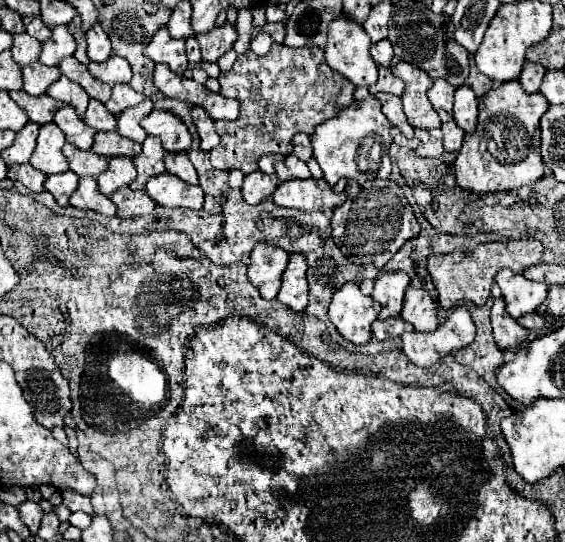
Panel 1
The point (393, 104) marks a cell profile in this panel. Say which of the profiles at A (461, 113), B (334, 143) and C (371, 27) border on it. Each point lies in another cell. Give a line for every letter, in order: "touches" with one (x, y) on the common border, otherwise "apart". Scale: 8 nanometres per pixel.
A: apart
B: touches (381, 110)
C: apart

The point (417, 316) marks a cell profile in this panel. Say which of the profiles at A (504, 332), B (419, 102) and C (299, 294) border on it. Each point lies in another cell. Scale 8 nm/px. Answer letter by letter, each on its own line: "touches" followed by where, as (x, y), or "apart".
A: apart
B: apart
C: apart

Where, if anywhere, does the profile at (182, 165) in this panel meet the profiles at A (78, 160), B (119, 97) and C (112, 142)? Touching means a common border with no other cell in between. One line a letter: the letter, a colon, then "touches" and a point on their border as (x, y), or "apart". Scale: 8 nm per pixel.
A: apart
B: apart
C: apart

